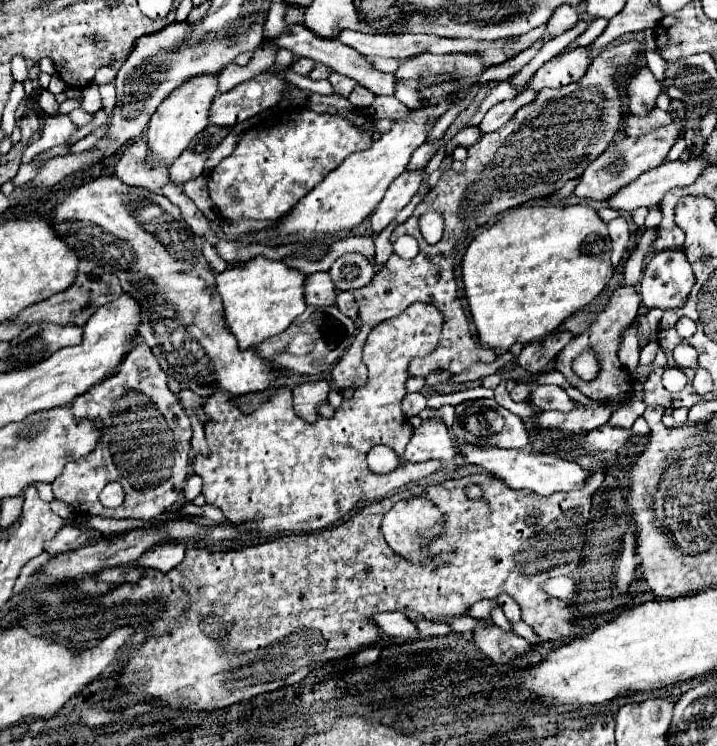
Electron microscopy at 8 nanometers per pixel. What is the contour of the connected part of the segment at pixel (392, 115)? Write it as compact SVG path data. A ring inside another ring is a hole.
M377 97L371 105L371 115L373 119L401 119L411 111L403 103L399 103L395 97Z

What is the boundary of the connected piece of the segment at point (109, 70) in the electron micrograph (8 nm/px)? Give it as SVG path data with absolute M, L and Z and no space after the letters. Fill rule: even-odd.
M105 65L105 67L101 67L101 69L97 71L97 75L95 75L95 83L97 83L97 85L111 83L111 81L115 79L115 75L117 75L117 69L113 69L113 67Z

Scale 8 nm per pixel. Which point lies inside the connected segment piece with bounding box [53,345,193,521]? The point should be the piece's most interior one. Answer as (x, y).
(147, 438)

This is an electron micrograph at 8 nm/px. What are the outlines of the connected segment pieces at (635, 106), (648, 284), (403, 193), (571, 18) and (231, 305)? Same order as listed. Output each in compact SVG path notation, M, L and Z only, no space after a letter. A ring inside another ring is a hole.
M649 67L637 69L629 83L627 83L627 97L629 97L629 109L633 115L647 115L655 109L655 99L661 93L659 81L653 77Z
M661 251L643 271L641 299L649 309L677 309L685 305L693 285L695 275L685 253Z
M409 169L403 175L399 175L399 179L393 181L383 201L371 215L371 229L375 235L379 235L397 217L397 213L407 205L407 201L411 201L411 197L419 191L423 177L425 177L423 171Z
M559 7L559 11L553 15L551 21L547 21L547 33L549 35L559 35L565 33L567 29L575 27L579 21L579 15L571 7Z
M261 255L217 275L217 293L225 305L225 319L241 349L257 347L265 339L283 333L305 311L305 279L307 275L303 271L289 267L285 261L265 259Z

